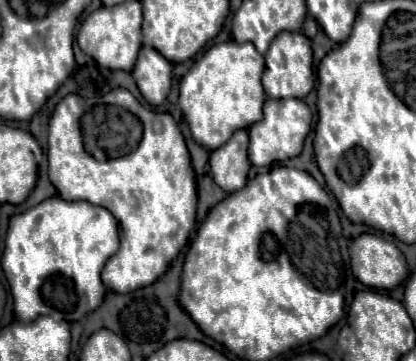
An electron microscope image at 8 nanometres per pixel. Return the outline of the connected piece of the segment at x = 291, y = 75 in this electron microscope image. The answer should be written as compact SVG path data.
M283 31L273 39L265 55L263 89L269 99L283 99L283 97L305 99L307 93L313 89L313 51L309 39L303 33Z

